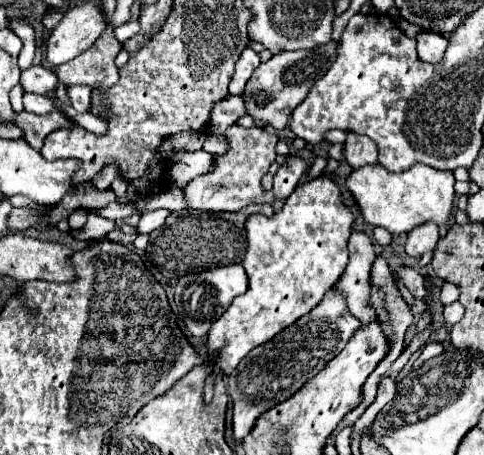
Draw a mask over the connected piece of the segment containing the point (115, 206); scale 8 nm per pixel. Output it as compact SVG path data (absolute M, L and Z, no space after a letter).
M111 202L105 207L96 210L96 214L107 219L117 220L129 217L133 214L139 214L139 204L120 205L116 202Z

